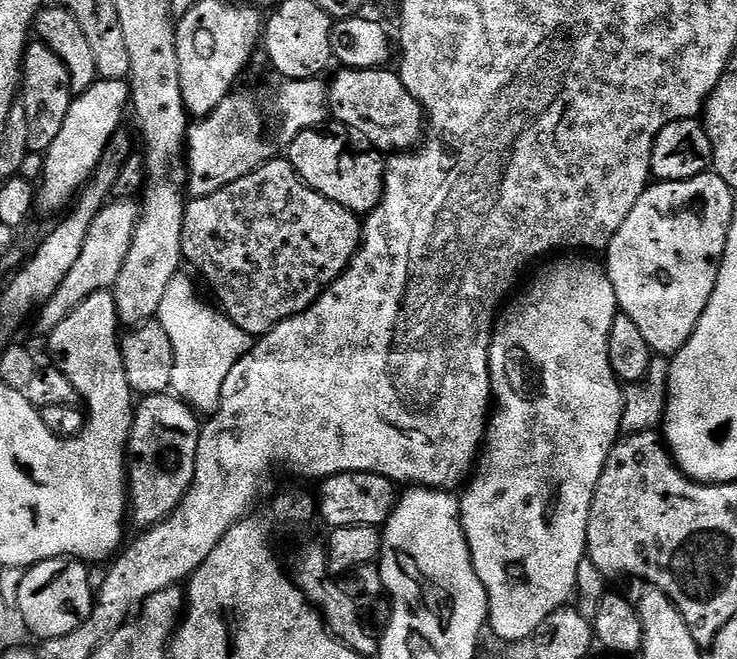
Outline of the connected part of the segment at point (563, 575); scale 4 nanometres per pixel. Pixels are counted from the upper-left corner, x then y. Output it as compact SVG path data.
M572 254L567 258L556 258L548 262L553 262L553 264L545 263L543 265L545 268L533 278L532 285L516 301L513 299L499 313L492 333L490 378L492 379L494 411L488 422L486 447L479 457L474 479L463 489L463 491L465 490L464 496L459 497L459 502L460 521L464 527L466 542L470 546L470 558L474 562L474 570L478 574L482 586L486 586L488 591L487 627L490 632L492 628L493 634L500 640L531 641L532 637L536 635L538 626L542 626L542 622L546 622L546 618L550 618L550 614L554 614L554 610L565 607L571 601L568 599L571 598L572 591L576 588L576 579L580 576L580 563L585 563L588 551L586 530L588 529L594 490L598 486L598 478L602 478L602 470L606 466L610 450L622 435L620 423L624 413L624 392L621 381L617 380L616 375L610 370L610 358L608 357L608 331L610 322L614 322L614 318L618 314L618 305L614 286L610 282L605 265L601 261L599 264L596 260L599 259L589 258L584 254Z

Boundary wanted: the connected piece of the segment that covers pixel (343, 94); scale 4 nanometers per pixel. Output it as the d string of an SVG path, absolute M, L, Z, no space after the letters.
M387 67L371 68L370 70L354 70L345 68L337 71L332 84L327 85L328 111L331 119L336 119L344 128L357 132L364 140L369 140L371 147L380 154L399 154L415 149L421 143L426 131L426 117L424 108L416 101L414 96L406 90L406 86L400 81L395 71L388 72Z

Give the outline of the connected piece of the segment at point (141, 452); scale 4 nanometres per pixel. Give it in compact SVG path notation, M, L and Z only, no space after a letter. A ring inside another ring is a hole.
M175 394L146 396L135 405L132 436L128 439L128 495L130 520L138 529L147 530L162 523L180 505L186 490L194 482L202 427L201 421L196 419L194 409Z

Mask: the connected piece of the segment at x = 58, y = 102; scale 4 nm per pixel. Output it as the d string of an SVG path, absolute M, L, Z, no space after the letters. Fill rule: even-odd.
M39 42L29 43L24 50L22 69L22 103L26 110L26 127L30 129L30 135L26 138L29 152L47 152L54 138L58 138L62 125L66 122L66 114L70 114L73 99L70 74L62 58L58 58L50 46Z

